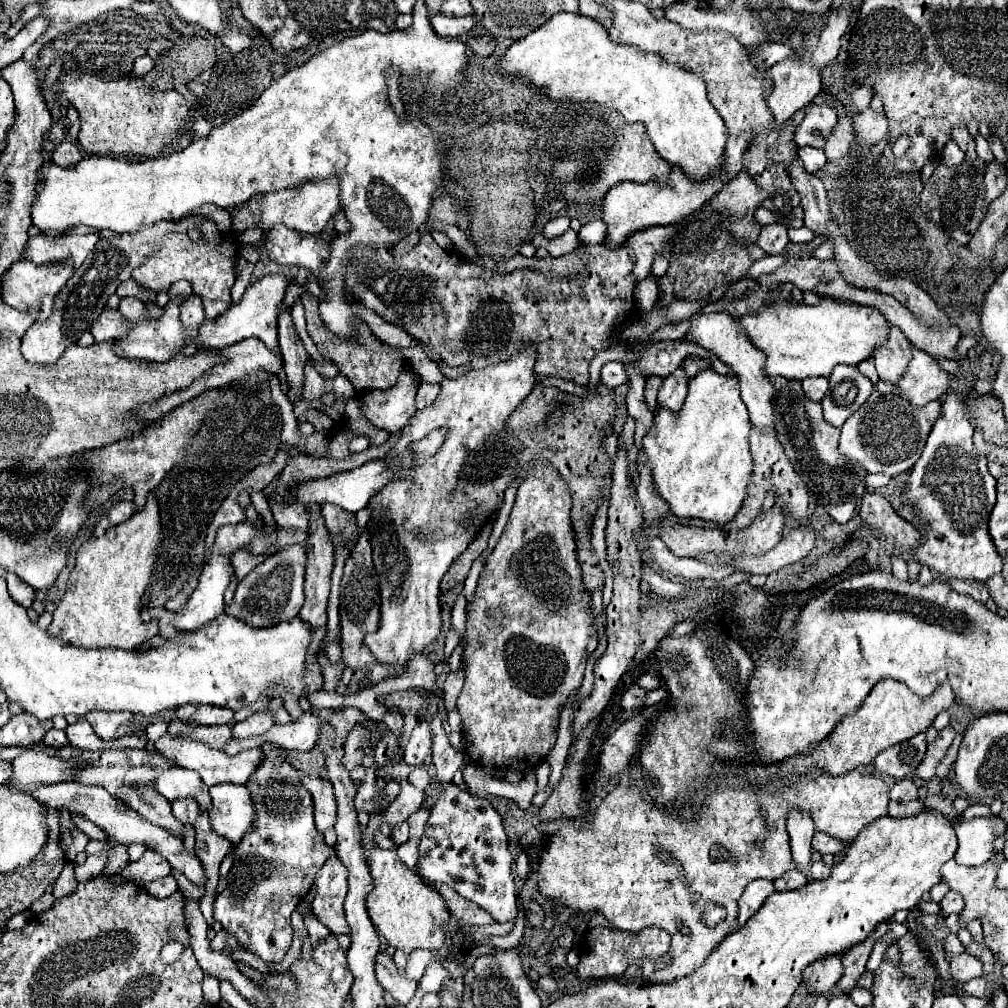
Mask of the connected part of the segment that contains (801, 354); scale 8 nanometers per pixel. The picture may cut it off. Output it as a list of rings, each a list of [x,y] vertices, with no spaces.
[[[822,298],[818,306],[808,304],[766,304],[758,314],[748,314],[740,318],[740,326],[750,334],[750,340],[756,348],[766,354],[766,372],[768,376],[784,376],[790,380],[804,380],[808,376],[830,376],[836,364],[856,366],[862,360],[874,354],[874,348],[886,342],[888,322],[878,312],[878,308],[858,306],[838,302],[834,298]]]

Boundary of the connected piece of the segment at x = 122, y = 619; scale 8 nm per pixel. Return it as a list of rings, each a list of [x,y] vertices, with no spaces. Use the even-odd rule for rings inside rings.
[[[154,490],[148,496],[148,502],[142,510],[138,510],[130,520],[126,520],[126,528],[110,528],[102,538],[90,538],[78,548],[76,566],[70,574],[68,588],[60,604],[52,614],[52,624],[46,632],[66,644],[78,648],[122,648],[136,650],[140,644],[148,640],[148,626],[140,618],[140,598],[146,590],[146,582],[150,582],[152,568],[156,562],[156,548],[162,540],[162,526],[158,516],[158,500]]]

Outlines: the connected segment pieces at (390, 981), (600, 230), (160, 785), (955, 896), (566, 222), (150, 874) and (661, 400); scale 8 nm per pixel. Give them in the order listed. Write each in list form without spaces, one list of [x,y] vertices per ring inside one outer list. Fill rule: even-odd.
[[[386,954],[376,956],[376,980],[388,990],[398,1004],[408,1004],[414,998],[418,982],[408,980],[404,972],[398,972],[394,960]]]
[[[592,220],[592,222],[584,224],[578,232],[578,240],[584,246],[602,244],[602,240],[606,240],[606,224],[602,224],[602,220]]]
[[[168,768],[156,776],[156,790],[168,798],[170,802],[180,798],[196,798],[196,794],[204,788],[202,778],[196,770],[186,768]]]
[[[950,890],[950,892],[942,898],[940,908],[942,908],[942,914],[944,914],[944,916],[950,916],[950,914],[960,912],[960,910],[964,908],[964,900],[962,900],[962,896],[960,896],[958,892],[952,892],[952,890]]]
[[[562,216],[562,218],[554,218],[554,220],[550,220],[550,222],[544,226],[542,234],[544,234],[546,238],[554,238],[554,236],[564,234],[568,228],[570,228],[570,218]]]
[[[148,850],[140,860],[128,864],[122,870],[122,876],[126,876],[128,880],[134,880],[138,884],[148,884],[148,882],[154,882],[154,880],[168,876],[170,872],[172,872],[170,864],[154,850]]]
[[[678,368],[668,378],[664,378],[664,384],[658,392],[658,406],[678,412],[682,408],[682,402],[686,400],[686,392],[688,392],[688,374],[684,368]]]

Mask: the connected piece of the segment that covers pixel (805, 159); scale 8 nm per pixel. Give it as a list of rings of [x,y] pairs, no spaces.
[[[810,146],[798,148],[798,158],[802,160],[806,172],[810,172],[810,174],[814,174],[816,170],[820,170],[826,164],[824,152],[822,150],[816,150],[816,148],[810,148]]]

